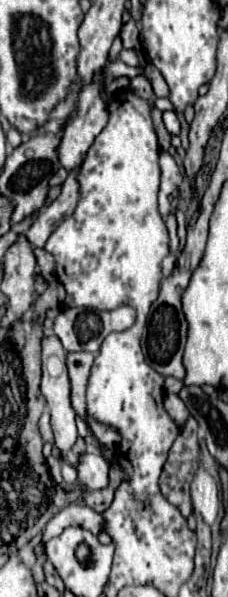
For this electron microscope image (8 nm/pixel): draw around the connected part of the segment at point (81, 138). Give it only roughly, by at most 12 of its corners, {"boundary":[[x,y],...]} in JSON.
{"boundary":[[102,70],[80,90],[58,156],[68,172],[108,122]]}

